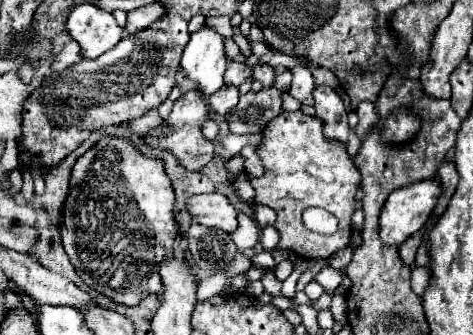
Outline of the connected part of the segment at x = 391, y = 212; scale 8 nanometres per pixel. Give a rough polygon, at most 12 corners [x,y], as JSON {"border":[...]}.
{"border":[[438,179],[396,189],[380,211],[380,241],[402,245],[428,221]]}

